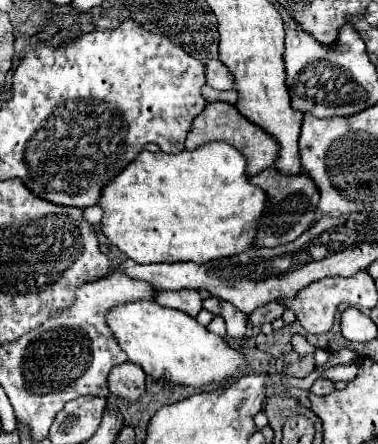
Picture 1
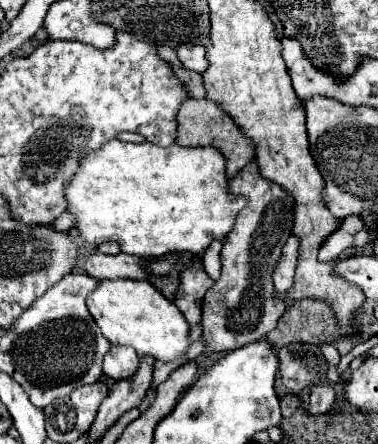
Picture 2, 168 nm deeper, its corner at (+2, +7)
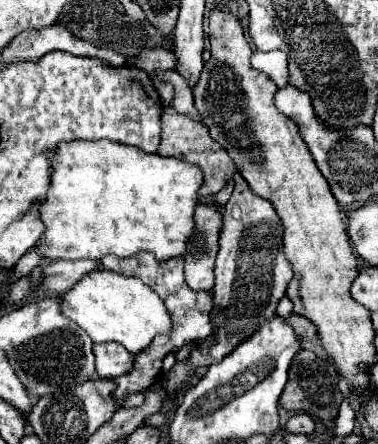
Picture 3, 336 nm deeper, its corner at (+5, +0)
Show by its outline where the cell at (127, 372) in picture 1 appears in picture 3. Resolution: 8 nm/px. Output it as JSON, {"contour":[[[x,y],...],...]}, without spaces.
{"contour":[[[120,343],[94,345],[96,371],[104,379],[114,379],[126,375],[134,365],[134,355],[130,355]]]}

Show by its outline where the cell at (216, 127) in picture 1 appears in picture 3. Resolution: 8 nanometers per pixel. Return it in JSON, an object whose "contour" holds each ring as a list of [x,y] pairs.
{"contour":[[[172,105],[164,107],[164,113],[162,113],[162,143],[160,143],[158,155],[178,157],[178,159],[184,159],[184,161],[190,161],[190,163],[202,167],[204,185],[198,191],[202,199],[208,199],[210,195],[224,189],[226,183],[232,179],[232,175],[238,171],[234,167],[234,161],[230,159],[230,155],[226,155],[226,151],[222,151],[222,147],[218,147],[218,143],[214,143],[214,139],[210,139],[208,127],[202,121],[194,121],[194,119],[178,113]]]}

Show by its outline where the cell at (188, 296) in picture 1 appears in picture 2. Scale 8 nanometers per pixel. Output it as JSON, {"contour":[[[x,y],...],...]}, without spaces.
{"contour":[[[195,256],[195,262],[181,272],[181,286],[175,298],[177,308],[183,312],[189,324],[201,324],[201,308],[199,302],[203,300],[205,292],[215,282],[209,278],[209,274],[203,268],[201,256]]]}

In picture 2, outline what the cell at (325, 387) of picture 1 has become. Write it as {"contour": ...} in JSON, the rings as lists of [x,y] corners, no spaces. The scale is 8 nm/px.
{"contour":[[[317,386],[317,388],[313,388],[313,392],[309,396],[309,404],[307,404],[305,410],[311,416],[319,416],[319,414],[329,412],[331,406],[333,406],[333,402],[335,402],[333,388],[329,388],[329,386]]]}

